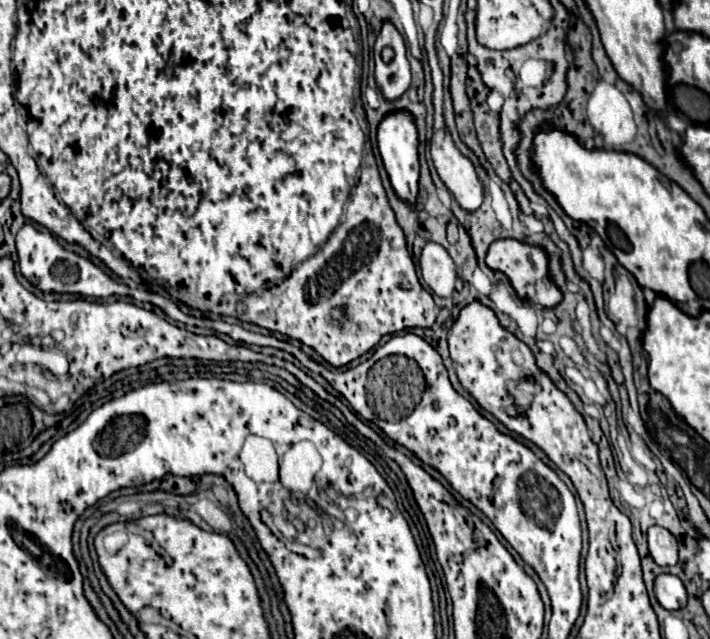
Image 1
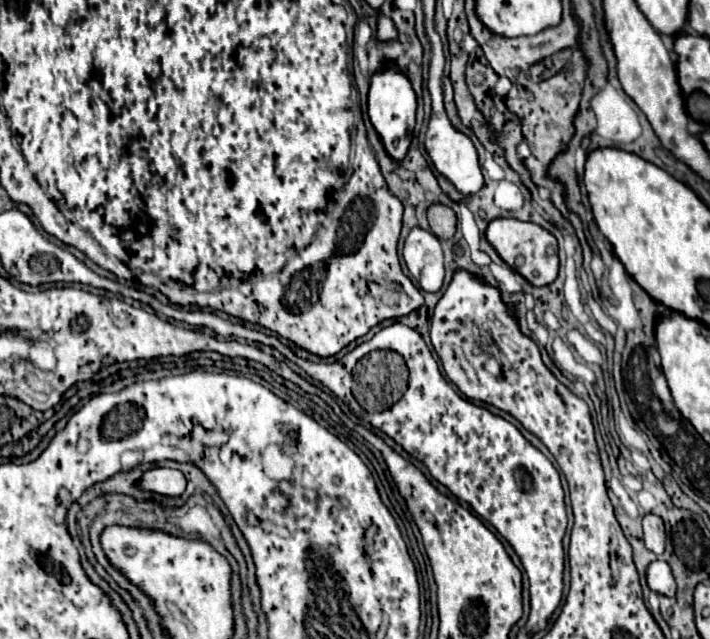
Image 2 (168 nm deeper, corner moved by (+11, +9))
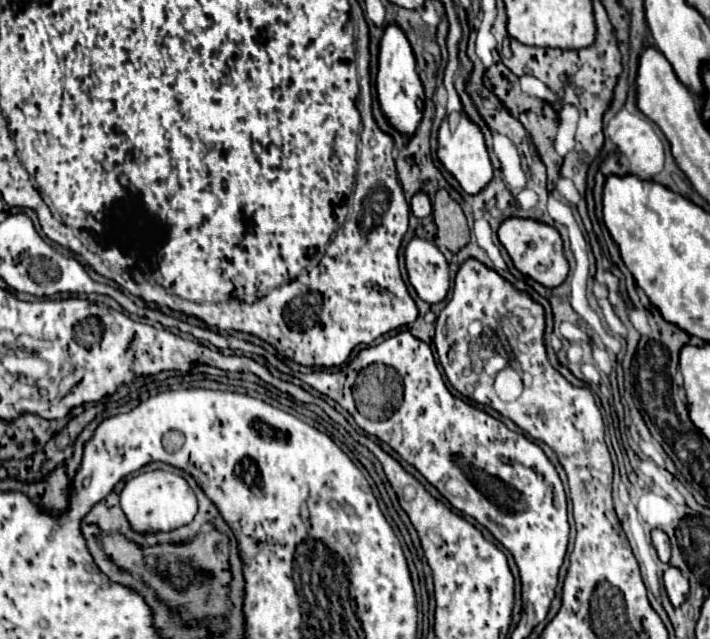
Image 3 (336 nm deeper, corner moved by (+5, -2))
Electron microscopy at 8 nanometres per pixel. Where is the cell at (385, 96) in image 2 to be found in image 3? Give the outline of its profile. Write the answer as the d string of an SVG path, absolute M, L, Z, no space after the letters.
M389 23L383 31L383 39L379 45L379 73L377 73L377 95L383 113L391 121L391 125L405 137L411 137L423 115L423 85L415 69L417 61L413 49L409 45L407 35L397 23Z

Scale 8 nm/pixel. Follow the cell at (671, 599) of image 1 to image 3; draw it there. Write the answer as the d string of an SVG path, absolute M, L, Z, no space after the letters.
M669 567L663 573L663 581L665 581L665 589L667 589L667 595L669 595L671 603L675 607L679 607L687 599L687 595L689 595L689 581L687 581L687 577L683 577L683 573L677 567Z

